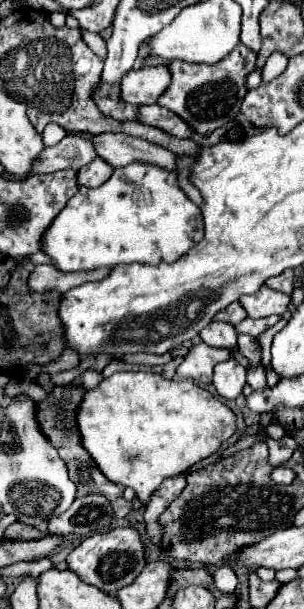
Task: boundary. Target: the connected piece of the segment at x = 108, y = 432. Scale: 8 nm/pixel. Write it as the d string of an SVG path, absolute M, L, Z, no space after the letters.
M113 373L103 379L95 389L83 395L77 413L79 435L83 441L83 449L91 453L99 471L113 483L133 487L137 499L147 503L151 493L161 485L165 477L179 475L199 463L201 459L215 453L227 437L235 431L235 415L217 401L209 391L201 389L190 380L169 381L155 373Z

